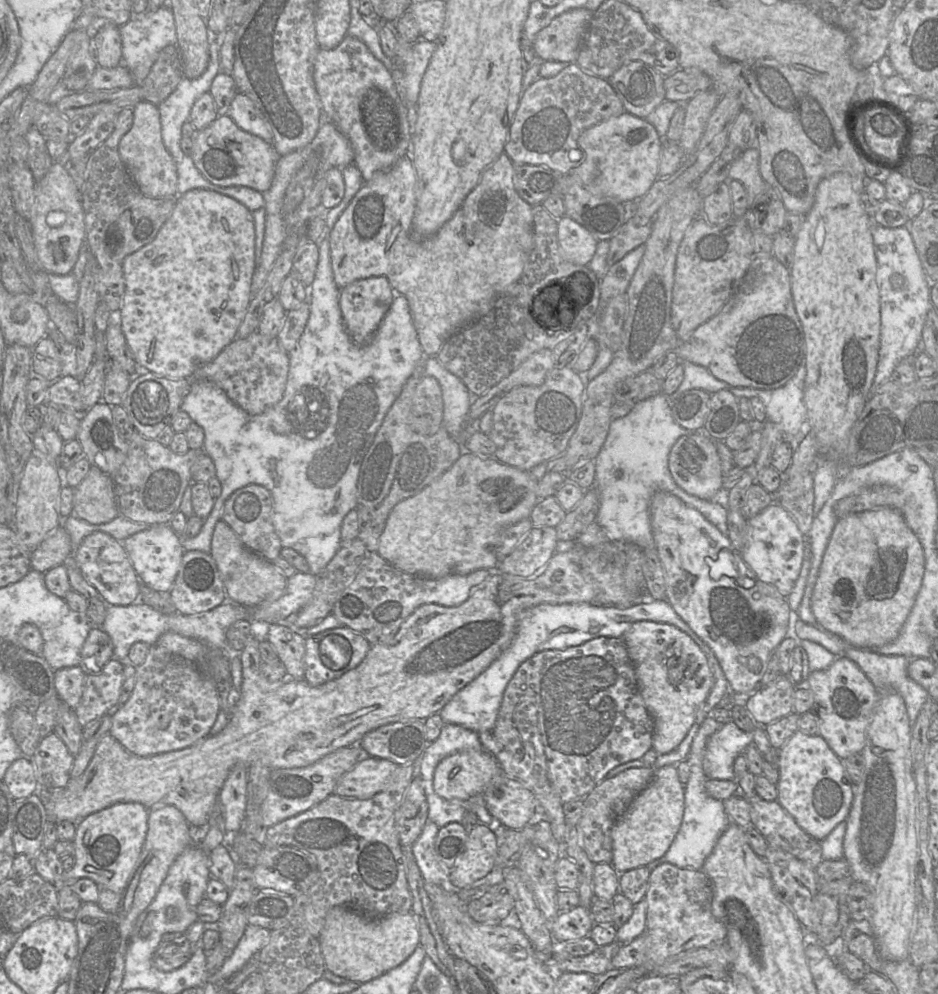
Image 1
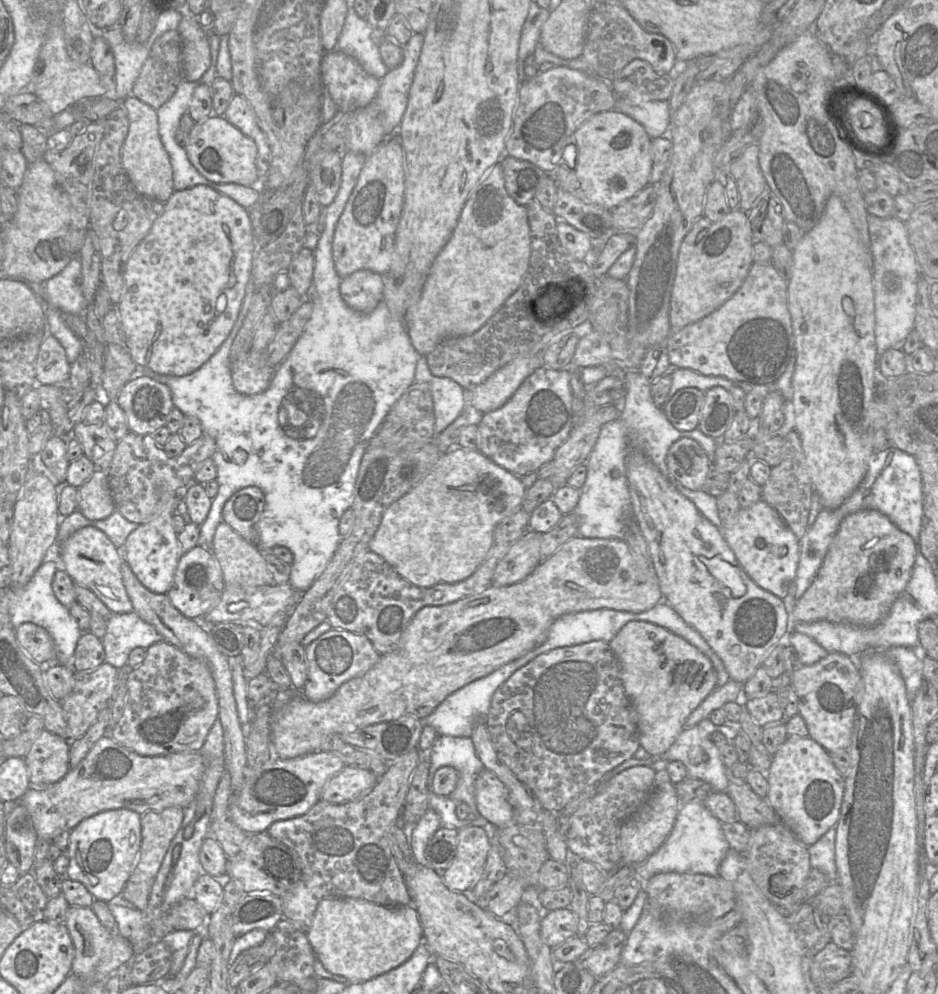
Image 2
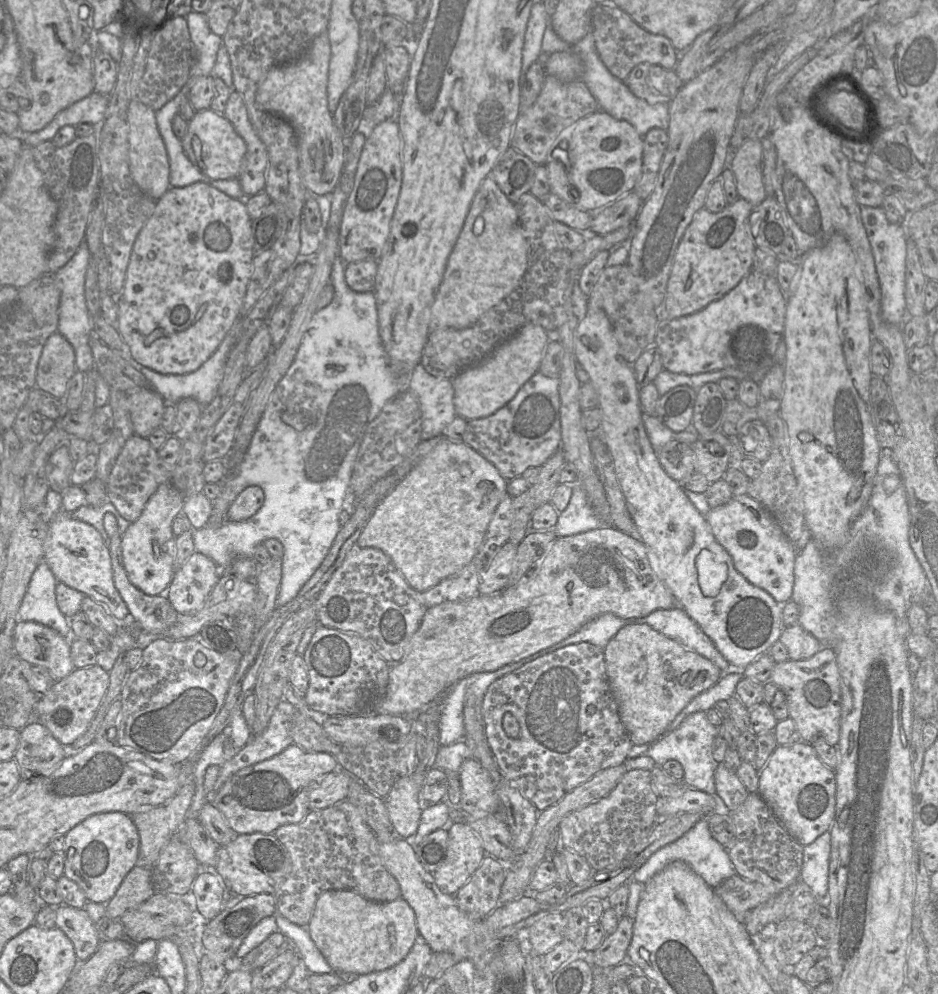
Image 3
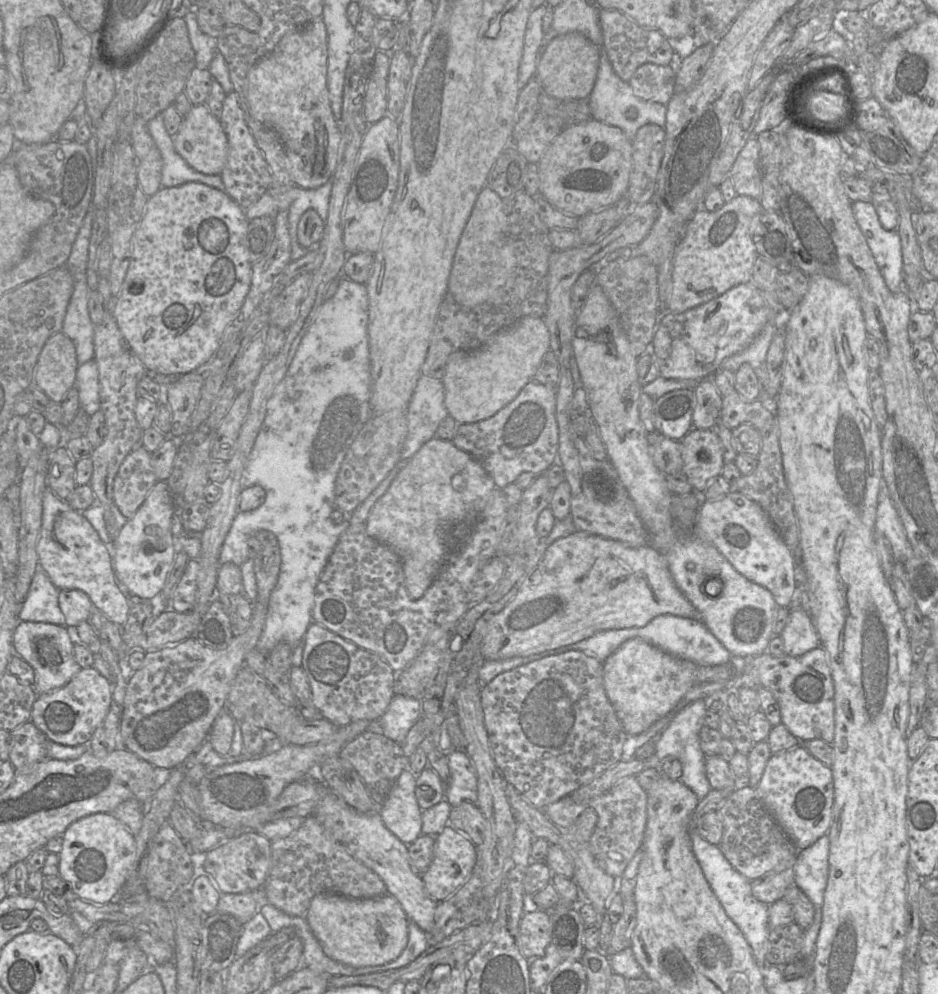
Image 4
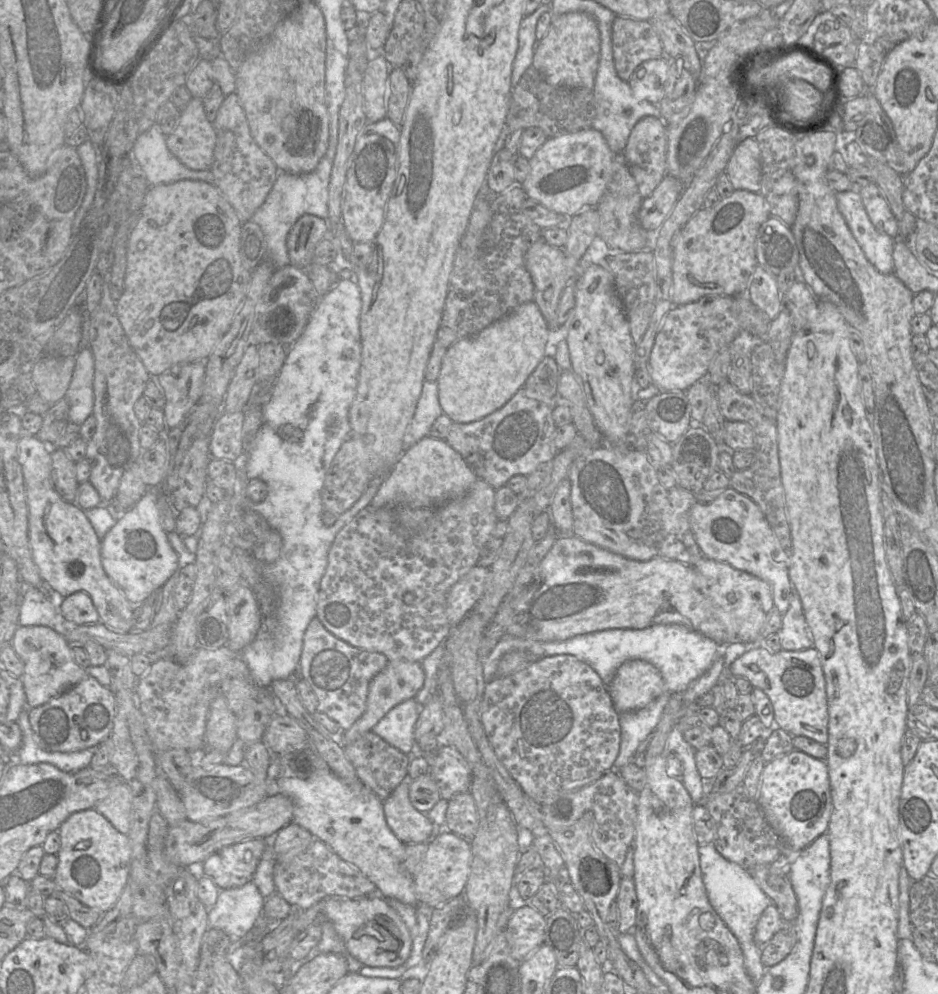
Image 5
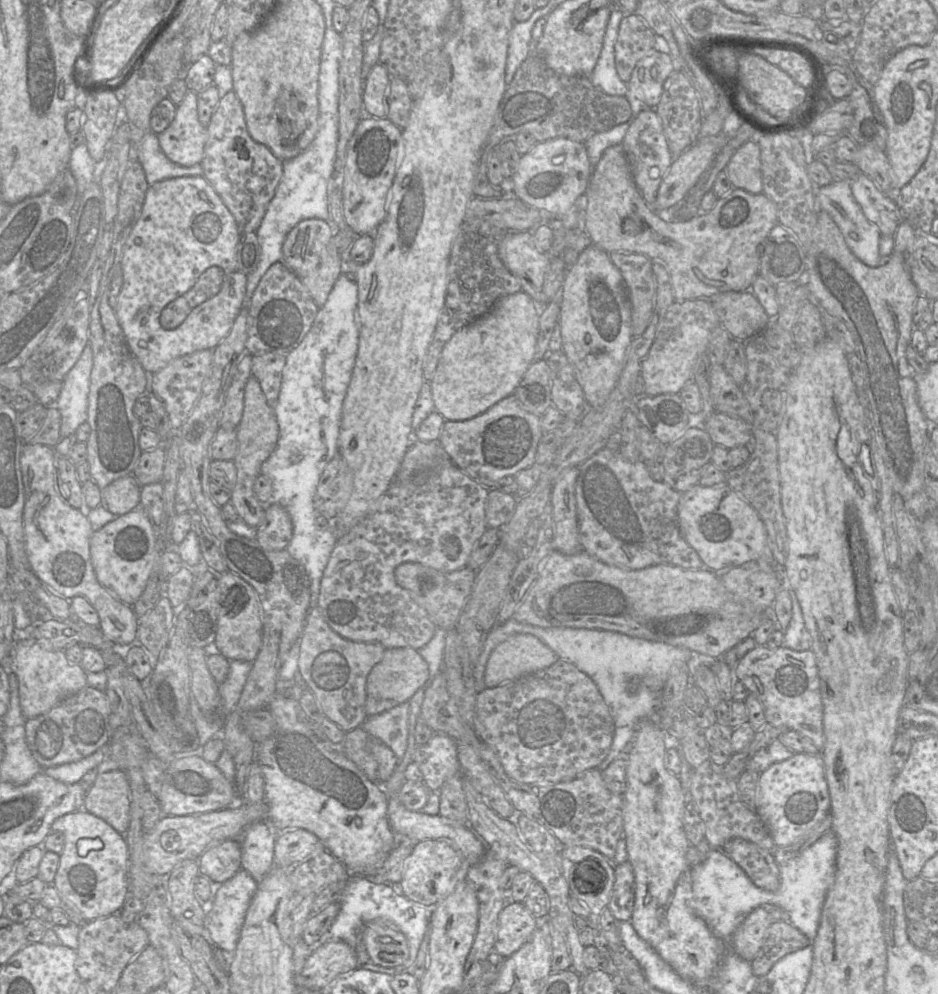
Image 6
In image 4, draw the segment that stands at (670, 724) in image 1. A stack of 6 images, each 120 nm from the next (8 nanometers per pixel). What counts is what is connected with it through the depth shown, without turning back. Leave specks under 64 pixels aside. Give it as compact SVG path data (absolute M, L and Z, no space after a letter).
M641 639L625 641L603 662L604 688L615 713L627 735L638 735L673 709L687 691L698 683L729 680L734 674L730 663L704 666L676 657Z

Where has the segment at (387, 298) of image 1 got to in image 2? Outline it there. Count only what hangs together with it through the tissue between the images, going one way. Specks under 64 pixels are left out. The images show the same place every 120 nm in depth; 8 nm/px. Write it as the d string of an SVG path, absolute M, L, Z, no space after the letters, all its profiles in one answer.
M358 270L341 279L340 293L352 310L368 314L383 300L383 275L370 270Z

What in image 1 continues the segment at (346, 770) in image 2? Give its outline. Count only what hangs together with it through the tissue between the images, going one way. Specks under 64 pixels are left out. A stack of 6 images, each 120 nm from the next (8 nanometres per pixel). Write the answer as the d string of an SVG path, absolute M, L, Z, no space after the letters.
M368 757L341 776L333 794L343 798L369 799L384 788L396 767L390 760Z

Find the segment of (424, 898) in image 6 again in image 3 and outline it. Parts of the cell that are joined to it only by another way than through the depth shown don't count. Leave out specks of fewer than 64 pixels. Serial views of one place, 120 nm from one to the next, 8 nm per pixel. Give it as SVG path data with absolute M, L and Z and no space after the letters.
M466 822L442 828L448 831L447 854L433 877L441 892L455 895L478 869L486 852L479 836Z

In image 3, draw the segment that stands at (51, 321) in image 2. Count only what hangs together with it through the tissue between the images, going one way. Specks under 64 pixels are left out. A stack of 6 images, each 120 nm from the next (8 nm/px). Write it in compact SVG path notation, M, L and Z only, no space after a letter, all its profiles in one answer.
M84 239L74 256L55 274L55 281L60 289L59 322L57 332L62 334L75 351L75 366L78 371L86 373L94 369L94 359L89 344L93 330L93 317L90 315L85 299L85 279L91 253Z

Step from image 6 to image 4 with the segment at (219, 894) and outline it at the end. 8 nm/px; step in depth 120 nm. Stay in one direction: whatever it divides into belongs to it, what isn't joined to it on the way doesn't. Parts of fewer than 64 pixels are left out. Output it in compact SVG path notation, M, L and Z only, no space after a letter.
M262 888L244 893L221 893L217 911L231 914L245 925L266 902Z

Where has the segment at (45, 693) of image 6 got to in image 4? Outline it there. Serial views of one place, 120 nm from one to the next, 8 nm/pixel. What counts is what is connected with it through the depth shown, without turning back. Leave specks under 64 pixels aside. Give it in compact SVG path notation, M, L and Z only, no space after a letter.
M18 622L13 634L14 654L21 657L34 669L33 688L41 695L67 684L82 668L75 660L67 626L43 622Z

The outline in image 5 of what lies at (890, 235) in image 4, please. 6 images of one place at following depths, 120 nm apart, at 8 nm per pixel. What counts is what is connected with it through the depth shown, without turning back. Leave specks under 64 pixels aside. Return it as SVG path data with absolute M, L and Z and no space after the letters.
M857 190L836 192L837 206L867 260L882 274L894 272L895 239L880 232L870 221Z

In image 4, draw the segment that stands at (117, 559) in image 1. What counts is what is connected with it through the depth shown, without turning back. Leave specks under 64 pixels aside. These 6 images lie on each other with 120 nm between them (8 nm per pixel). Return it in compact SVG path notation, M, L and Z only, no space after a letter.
M48 487L43 494L42 525L37 542L39 568L59 590L81 590L88 595L94 609L101 611L110 621L124 626L130 605L121 592L112 561L112 553L81 512L73 509Z

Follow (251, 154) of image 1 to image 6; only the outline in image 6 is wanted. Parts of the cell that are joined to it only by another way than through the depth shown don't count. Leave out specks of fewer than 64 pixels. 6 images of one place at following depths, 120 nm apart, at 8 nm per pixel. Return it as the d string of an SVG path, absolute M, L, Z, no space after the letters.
M188 89L177 106L173 121L157 136L161 150L173 163L182 167L201 163L207 128L198 118L197 93Z

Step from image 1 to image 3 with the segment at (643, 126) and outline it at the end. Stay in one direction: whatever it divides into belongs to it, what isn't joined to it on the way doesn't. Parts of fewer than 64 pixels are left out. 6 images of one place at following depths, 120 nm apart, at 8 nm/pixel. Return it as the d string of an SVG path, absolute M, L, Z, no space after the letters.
M597 110L578 120L564 129L552 145L551 157L555 148L562 140L568 141L568 158L571 169L567 170L562 162L549 161L545 164L550 185L550 193L556 194L562 200L576 208L595 213L598 209L612 203L625 193L632 191L642 172L643 137L625 120L618 120L603 110Z

